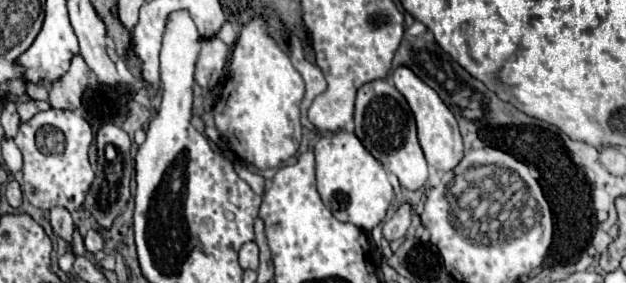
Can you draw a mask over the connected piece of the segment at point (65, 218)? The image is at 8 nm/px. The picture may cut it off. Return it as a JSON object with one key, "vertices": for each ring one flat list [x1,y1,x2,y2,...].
{"vertices":[[55,207,51,209,49,213,49,223,51,223,51,229,53,229,53,235,63,239,67,243,67,251,73,249,73,243,71,243,71,233,73,233,73,219,69,215,69,211,61,209,61,207]]}

